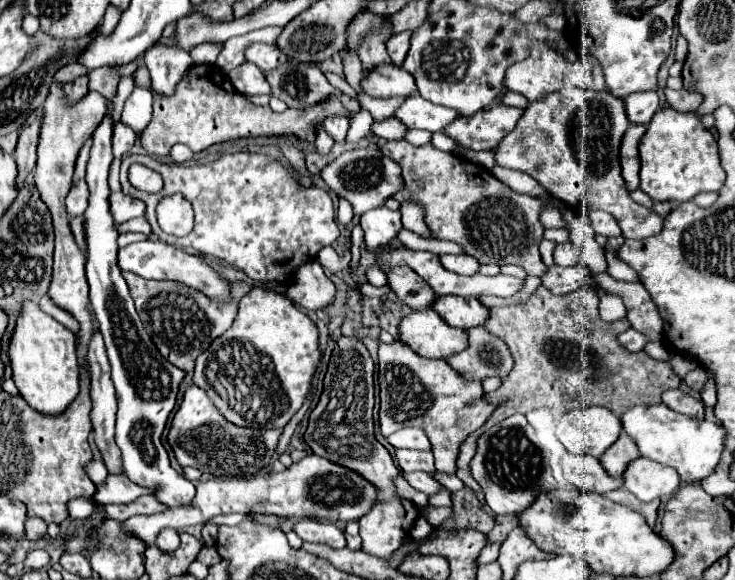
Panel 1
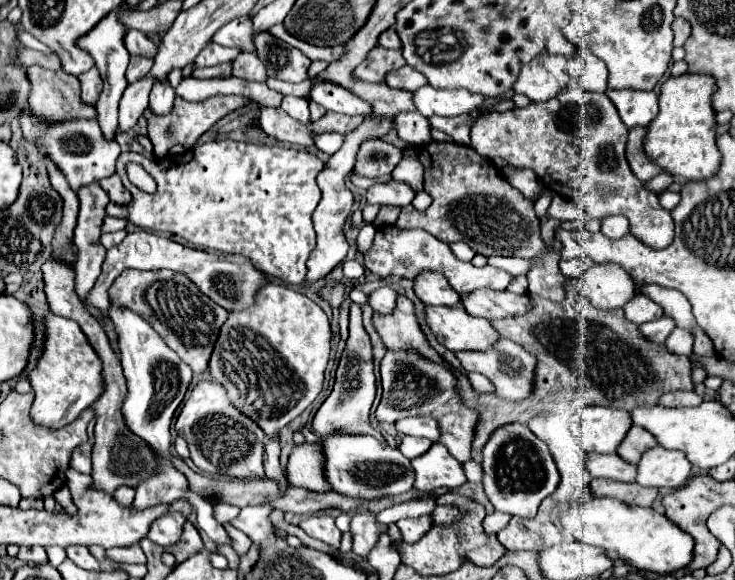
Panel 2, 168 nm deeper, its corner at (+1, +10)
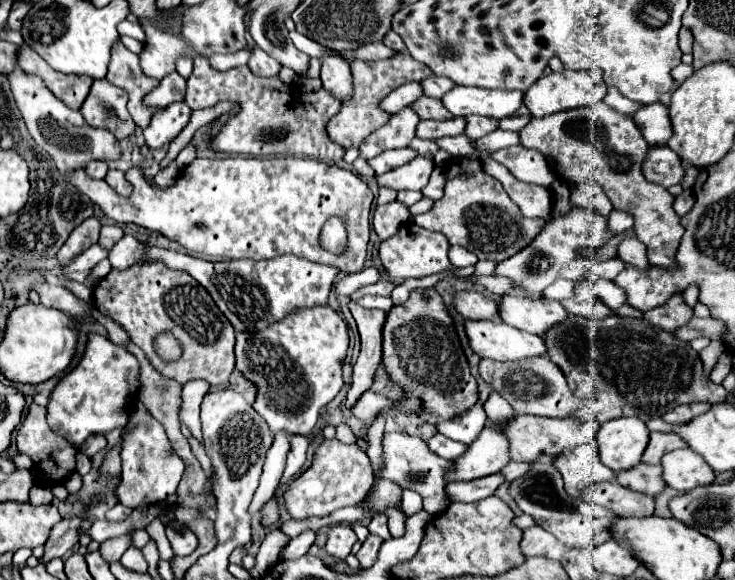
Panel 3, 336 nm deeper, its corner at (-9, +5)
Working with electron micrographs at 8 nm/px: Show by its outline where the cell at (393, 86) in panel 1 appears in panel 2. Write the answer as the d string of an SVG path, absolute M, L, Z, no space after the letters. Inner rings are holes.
M403 65L401 69L389 71L385 77L385 83L393 89L405 89L405 91L413 91L419 89L421 85L425 85L425 77L421 73L417 73L415 69L411 69L409 65Z

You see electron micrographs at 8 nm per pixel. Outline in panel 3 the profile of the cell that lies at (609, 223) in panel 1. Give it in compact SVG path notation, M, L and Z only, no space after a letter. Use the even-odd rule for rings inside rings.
M625 238L625 240L619 244L619 248L617 248L617 256L619 256L623 262L635 266L635 268L641 270L641 272L649 268L649 260L647 260L645 246L643 246L637 238Z

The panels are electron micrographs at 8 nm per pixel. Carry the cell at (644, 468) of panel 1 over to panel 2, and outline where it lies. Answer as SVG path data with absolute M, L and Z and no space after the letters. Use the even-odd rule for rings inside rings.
M653 447L645 451L637 463L637 483L643 487L667 487L677 489L689 477L691 465L681 451L667 451L663 447Z

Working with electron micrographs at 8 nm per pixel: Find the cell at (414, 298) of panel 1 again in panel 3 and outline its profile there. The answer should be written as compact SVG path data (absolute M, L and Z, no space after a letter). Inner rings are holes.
M457 292L455 308L465 320L495 320L499 318L499 306L495 300L477 292Z

